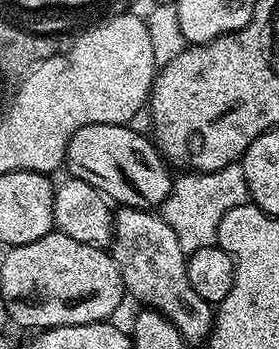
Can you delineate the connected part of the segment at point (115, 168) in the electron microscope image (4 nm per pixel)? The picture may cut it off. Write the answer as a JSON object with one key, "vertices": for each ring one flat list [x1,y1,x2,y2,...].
{"vertices":[[98,123,77,129,67,146,65,171,70,178,93,185,119,207,162,208,173,182,172,168,154,142,144,132,121,123]]}

